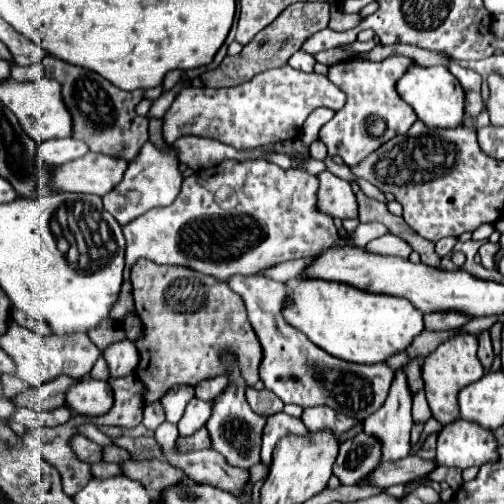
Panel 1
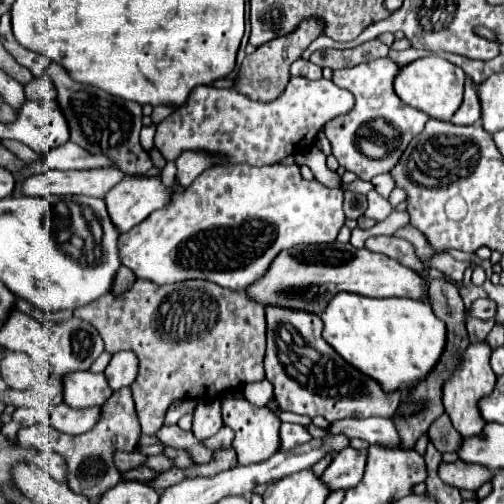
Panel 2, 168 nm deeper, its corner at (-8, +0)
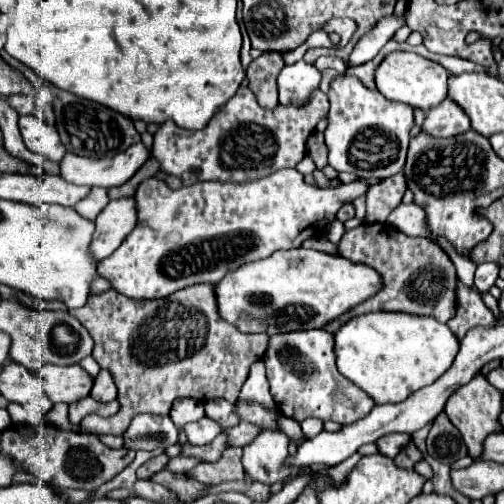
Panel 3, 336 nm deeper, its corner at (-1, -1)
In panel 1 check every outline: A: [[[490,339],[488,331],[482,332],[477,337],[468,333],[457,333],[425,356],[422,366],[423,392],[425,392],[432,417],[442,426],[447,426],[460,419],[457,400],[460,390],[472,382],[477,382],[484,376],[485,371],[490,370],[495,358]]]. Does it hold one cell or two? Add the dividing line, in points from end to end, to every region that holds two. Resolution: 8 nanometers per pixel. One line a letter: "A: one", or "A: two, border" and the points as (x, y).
A: two, border (477, 337), (476, 354), (481, 366), (485, 370)

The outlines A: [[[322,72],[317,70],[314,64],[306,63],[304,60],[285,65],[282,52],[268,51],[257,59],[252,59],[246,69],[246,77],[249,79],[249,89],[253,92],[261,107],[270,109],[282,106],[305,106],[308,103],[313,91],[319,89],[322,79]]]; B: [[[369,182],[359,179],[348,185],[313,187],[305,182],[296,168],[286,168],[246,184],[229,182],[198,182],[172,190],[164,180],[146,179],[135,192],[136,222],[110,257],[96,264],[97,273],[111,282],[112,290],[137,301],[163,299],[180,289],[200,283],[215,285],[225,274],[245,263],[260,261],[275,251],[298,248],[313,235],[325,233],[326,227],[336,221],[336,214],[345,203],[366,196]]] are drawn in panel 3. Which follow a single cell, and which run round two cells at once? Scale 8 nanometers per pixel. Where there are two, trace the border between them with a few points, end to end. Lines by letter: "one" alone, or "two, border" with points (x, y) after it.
A: two, border (285, 65), (278, 72), (275, 81), (278, 104)
B: one

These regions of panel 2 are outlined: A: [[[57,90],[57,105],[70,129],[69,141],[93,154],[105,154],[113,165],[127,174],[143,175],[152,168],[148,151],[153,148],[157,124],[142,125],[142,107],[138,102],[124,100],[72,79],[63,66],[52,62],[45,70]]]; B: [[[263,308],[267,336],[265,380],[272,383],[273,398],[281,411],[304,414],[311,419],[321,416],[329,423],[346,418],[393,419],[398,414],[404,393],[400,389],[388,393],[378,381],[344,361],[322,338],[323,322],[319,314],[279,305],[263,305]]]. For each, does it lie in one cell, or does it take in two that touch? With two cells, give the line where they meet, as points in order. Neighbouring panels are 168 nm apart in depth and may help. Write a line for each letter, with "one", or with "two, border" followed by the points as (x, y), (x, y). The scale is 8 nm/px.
A: two, border (143, 126), (140, 129), (139, 142), (147, 151)
B: one

